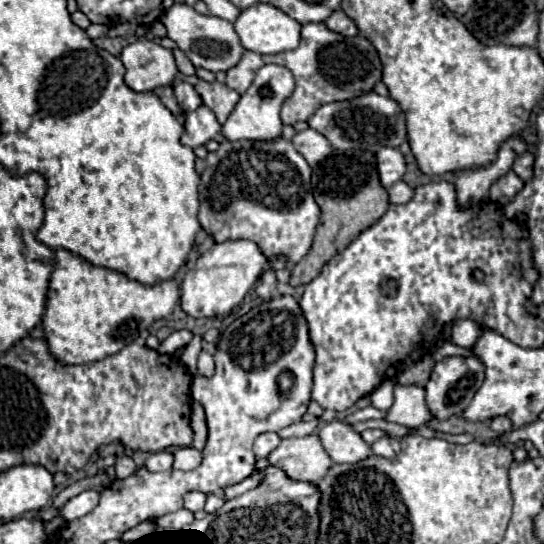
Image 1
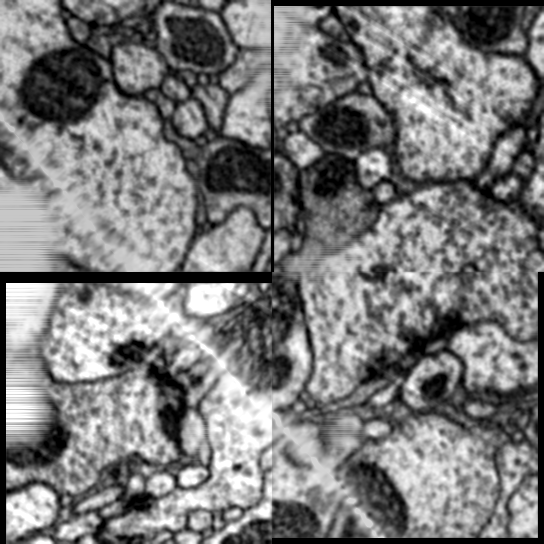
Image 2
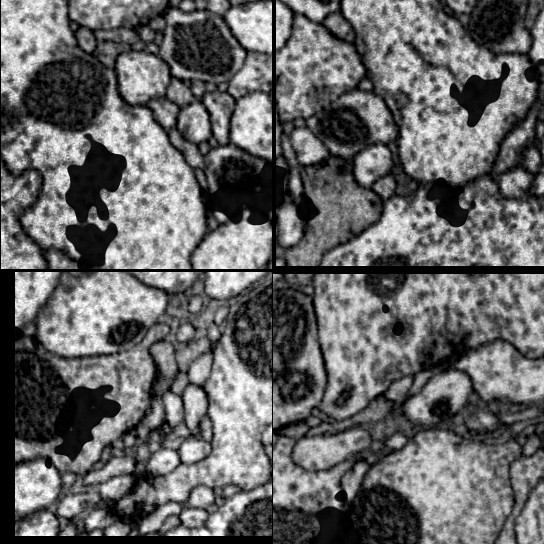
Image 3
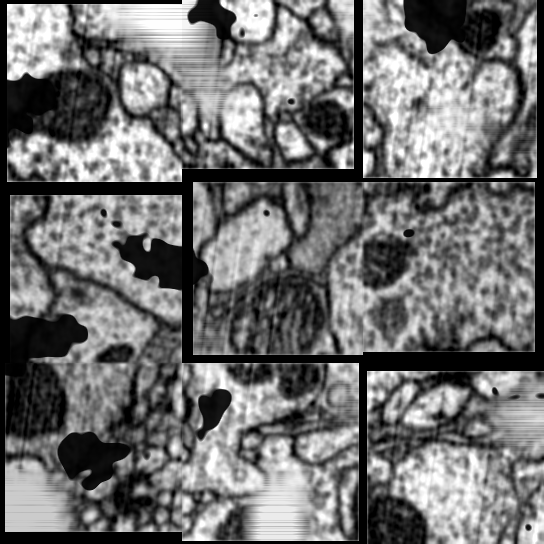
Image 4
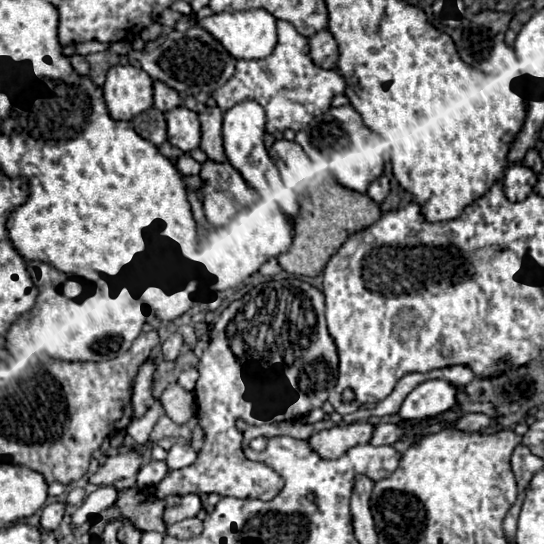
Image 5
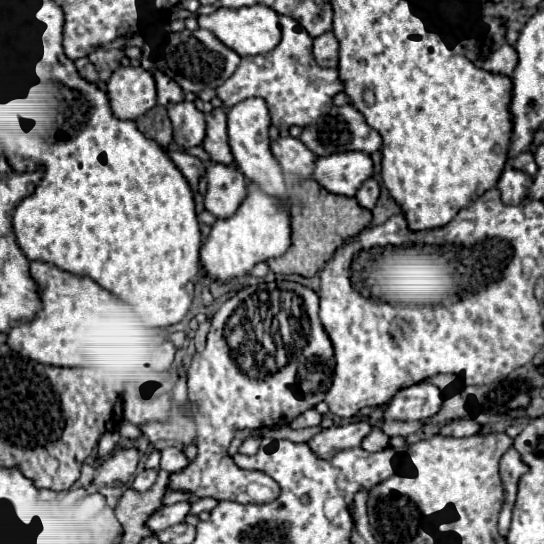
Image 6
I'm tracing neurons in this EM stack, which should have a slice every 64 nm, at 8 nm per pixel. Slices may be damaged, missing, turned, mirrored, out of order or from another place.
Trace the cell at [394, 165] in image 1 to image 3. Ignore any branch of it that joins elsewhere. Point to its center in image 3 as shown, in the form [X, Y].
[374, 163]

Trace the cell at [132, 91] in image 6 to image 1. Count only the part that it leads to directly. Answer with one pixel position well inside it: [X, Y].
[148, 65]

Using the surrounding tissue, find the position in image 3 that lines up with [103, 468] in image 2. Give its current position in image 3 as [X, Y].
[108, 443]

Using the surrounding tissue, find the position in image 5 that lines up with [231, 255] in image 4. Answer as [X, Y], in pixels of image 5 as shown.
[225, 257]

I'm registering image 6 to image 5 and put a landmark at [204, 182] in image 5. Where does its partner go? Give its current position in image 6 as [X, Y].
[210, 179]

